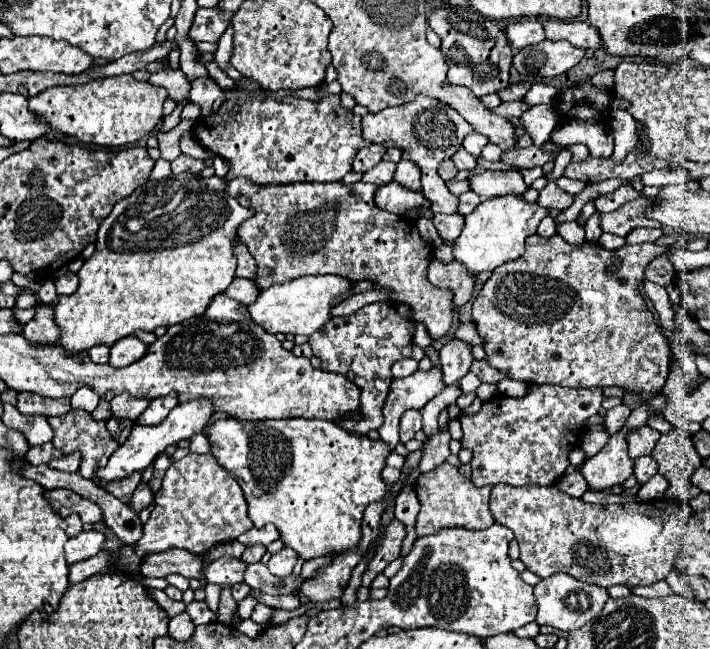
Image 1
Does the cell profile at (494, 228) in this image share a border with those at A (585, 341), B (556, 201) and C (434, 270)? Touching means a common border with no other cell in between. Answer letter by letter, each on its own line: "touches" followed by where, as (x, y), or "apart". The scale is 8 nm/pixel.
A: touches (516, 257)
B: touches (541, 205)
C: touches (466, 266)

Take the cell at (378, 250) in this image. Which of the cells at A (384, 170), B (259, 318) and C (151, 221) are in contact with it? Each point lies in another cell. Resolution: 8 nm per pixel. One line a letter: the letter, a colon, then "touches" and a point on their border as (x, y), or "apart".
A: touches (370, 182)
B: touches (309, 275)
C: touches (242, 204)

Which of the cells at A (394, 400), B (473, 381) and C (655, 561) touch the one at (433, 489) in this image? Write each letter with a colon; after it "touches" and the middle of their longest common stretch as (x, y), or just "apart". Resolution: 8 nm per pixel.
A: apart
B: apart
C: touches (488, 505)

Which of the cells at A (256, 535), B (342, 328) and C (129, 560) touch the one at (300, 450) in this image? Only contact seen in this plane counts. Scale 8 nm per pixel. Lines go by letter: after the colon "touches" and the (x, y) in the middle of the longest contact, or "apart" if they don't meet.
A: touches (273, 525)
B: touches (350, 431)
C: touches (237, 483)

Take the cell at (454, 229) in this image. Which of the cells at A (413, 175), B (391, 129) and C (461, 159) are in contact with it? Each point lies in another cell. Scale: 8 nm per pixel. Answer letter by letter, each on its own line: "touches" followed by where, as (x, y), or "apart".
A: apart
B: touches (445, 214)
C: apart

